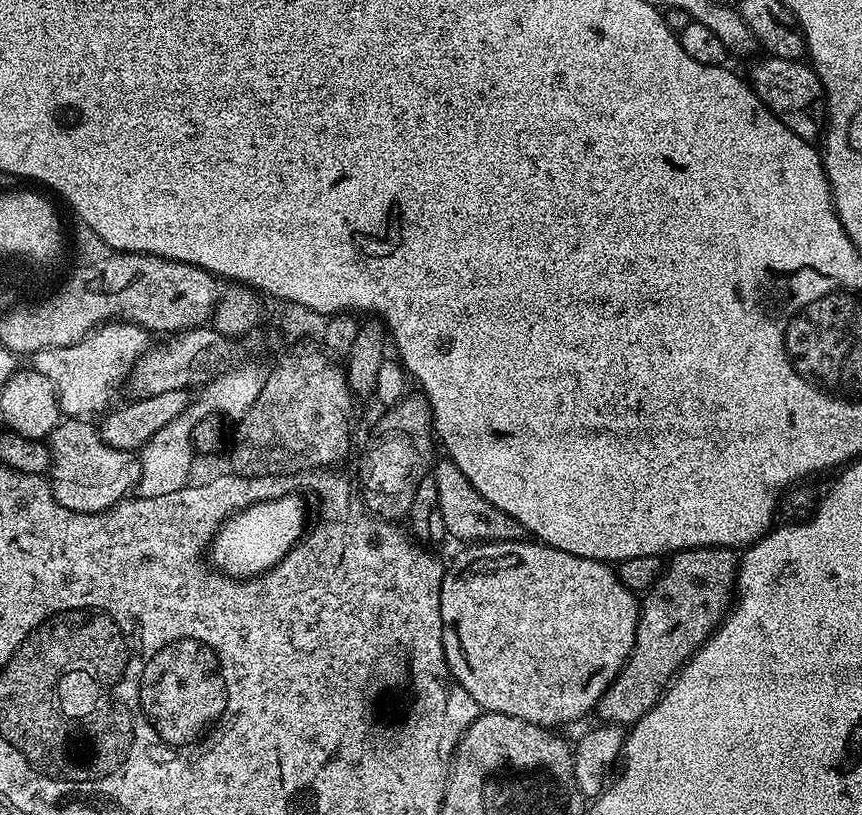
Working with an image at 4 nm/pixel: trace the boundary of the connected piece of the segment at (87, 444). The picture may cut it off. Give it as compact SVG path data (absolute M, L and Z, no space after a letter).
M84 418L65 419L46 441L52 452L52 497L71 512L105 512L129 495L140 483L140 461L126 450L114 450L100 436L95 423Z

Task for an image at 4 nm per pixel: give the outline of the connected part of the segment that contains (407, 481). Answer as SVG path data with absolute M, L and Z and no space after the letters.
M415 395L402 397L393 408L381 414L360 452L359 495L372 515L389 522L400 522L407 517L410 502L414 502L414 490L429 475L434 460L432 411L423 395Z

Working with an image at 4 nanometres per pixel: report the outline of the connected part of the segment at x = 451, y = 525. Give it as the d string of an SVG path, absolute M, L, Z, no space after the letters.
M441 458L435 461L430 472L430 479L438 486L438 510L442 514L444 531L460 542L491 542L494 540L519 540L525 535L524 528L508 514L490 506L470 482L454 461Z

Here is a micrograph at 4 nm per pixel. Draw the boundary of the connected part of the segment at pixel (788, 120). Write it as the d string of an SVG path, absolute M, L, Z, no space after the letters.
M767 54L761 55L761 60L751 61L747 79L756 92L756 97L776 115L783 124L798 138L809 142L815 141L821 135L822 125L826 120L826 105L824 103L824 87L818 74L812 69L811 63L803 59L787 60Z

